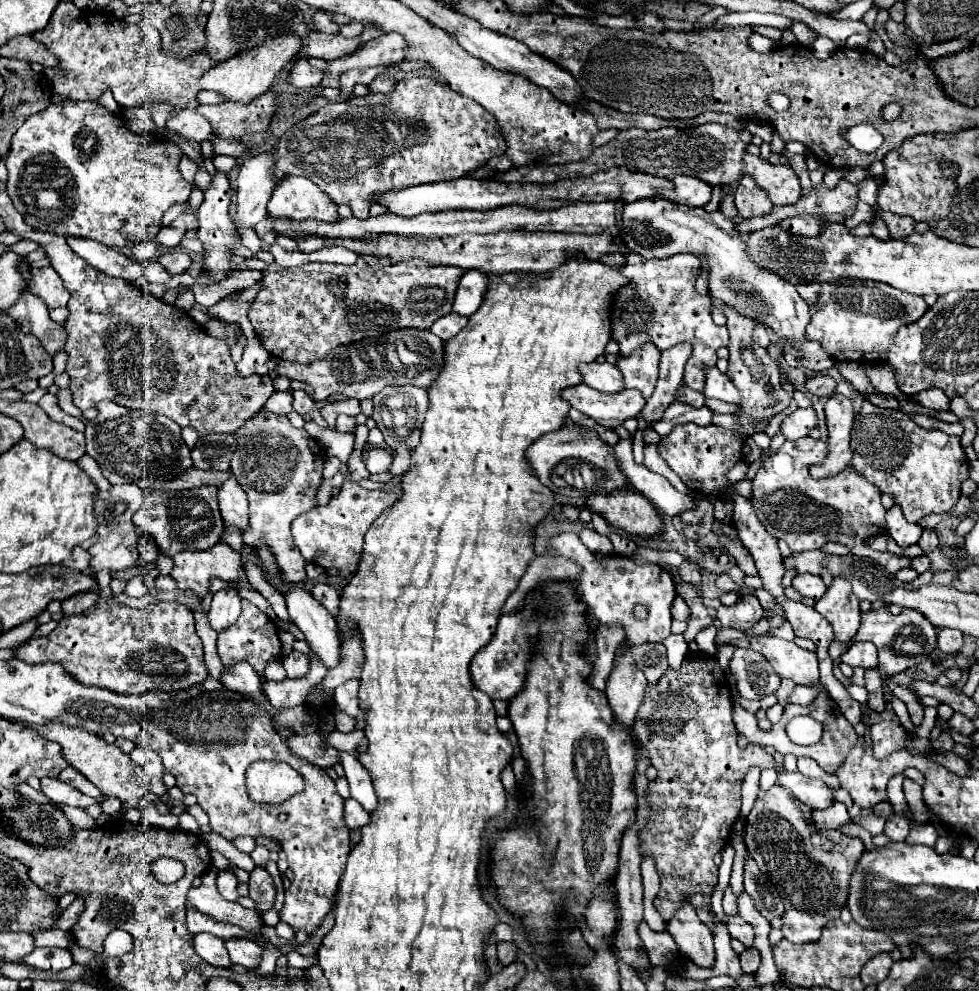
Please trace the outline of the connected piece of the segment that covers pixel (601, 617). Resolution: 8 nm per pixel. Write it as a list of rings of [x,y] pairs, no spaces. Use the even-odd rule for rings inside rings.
[[[575,533],[557,535],[549,539],[549,545],[551,549],[547,555],[563,555],[583,567],[583,573],[579,577],[579,597],[599,623],[621,623],[631,645],[661,643],[671,633],[671,603],[677,593],[669,571],[661,569],[659,565],[637,565],[633,559],[621,555],[591,553]],[[635,605],[647,607],[649,617],[645,621],[635,619]]]

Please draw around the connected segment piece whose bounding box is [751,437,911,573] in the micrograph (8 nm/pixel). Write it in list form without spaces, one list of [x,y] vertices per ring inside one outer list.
[[[803,437],[799,441],[785,441],[773,455],[765,457],[755,479],[751,481],[751,503],[763,523],[763,527],[775,537],[787,541],[793,553],[821,549],[825,543],[835,541],[847,545],[851,553],[871,557],[887,571],[895,573],[909,567],[911,559],[891,553],[879,553],[869,549],[863,541],[869,533],[883,531],[885,509],[881,505],[881,491],[859,475],[851,465],[829,479],[813,479],[809,467],[821,463],[827,455],[827,443],[821,439]]]

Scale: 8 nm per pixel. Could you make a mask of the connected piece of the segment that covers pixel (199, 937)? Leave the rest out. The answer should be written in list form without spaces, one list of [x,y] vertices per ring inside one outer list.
[[[197,933],[193,947],[201,955],[201,959],[211,963],[213,967],[223,967],[223,969],[231,967],[231,959],[227,955],[223,939],[219,939],[215,935],[207,935],[207,933]]]

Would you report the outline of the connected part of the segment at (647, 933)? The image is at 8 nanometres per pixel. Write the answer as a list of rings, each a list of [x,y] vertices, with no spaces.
[[[643,921],[639,925],[639,935],[643,939],[643,945],[645,945],[647,953],[649,953],[651,965],[663,965],[663,967],[667,967],[669,963],[673,963],[679,957],[677,945],[675,945],[675,941],[671,939],[669,933],[655,933]]]

